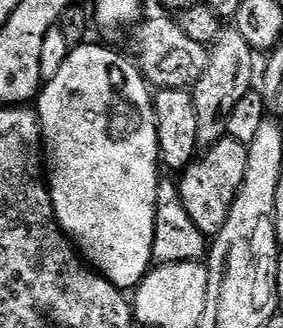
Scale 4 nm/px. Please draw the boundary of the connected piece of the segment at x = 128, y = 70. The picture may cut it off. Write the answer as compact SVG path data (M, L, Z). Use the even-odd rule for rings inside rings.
M83 52L68 53L61 72L39 91L37 113L43 130L45 181L59 226L76 251L117 289L131 292L153 266L155 209L161 181L155 103L147 79L130 57L79 53Z

